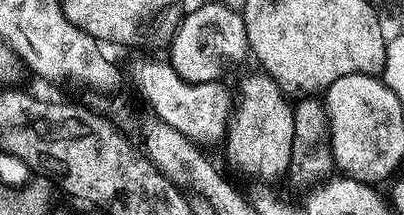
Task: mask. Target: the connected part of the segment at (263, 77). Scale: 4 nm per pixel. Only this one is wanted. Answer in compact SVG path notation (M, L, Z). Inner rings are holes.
M262 72L249 75L247 99L243 107L239 106L234 111L225 137L228 160L241 173L251 178L260 178L263 182L275 182L282 174L284 177L291 169L294 115L288 95L269 75Z

